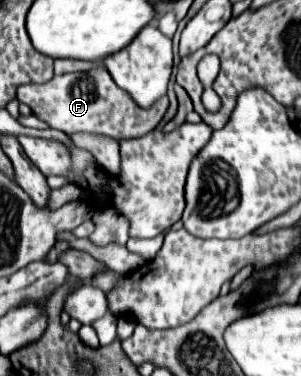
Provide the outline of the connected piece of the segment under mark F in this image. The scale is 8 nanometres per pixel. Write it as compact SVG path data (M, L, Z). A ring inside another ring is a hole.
M104 66L88 70L54 76L46 84L24 84L18 88L18 100L28 104L36 118L50 124L50 128L72 132L98 132L120 138L138 138L152 132L162 120L168 108L168 96L158 98L150 108L140 108L126 90L118 88Z

